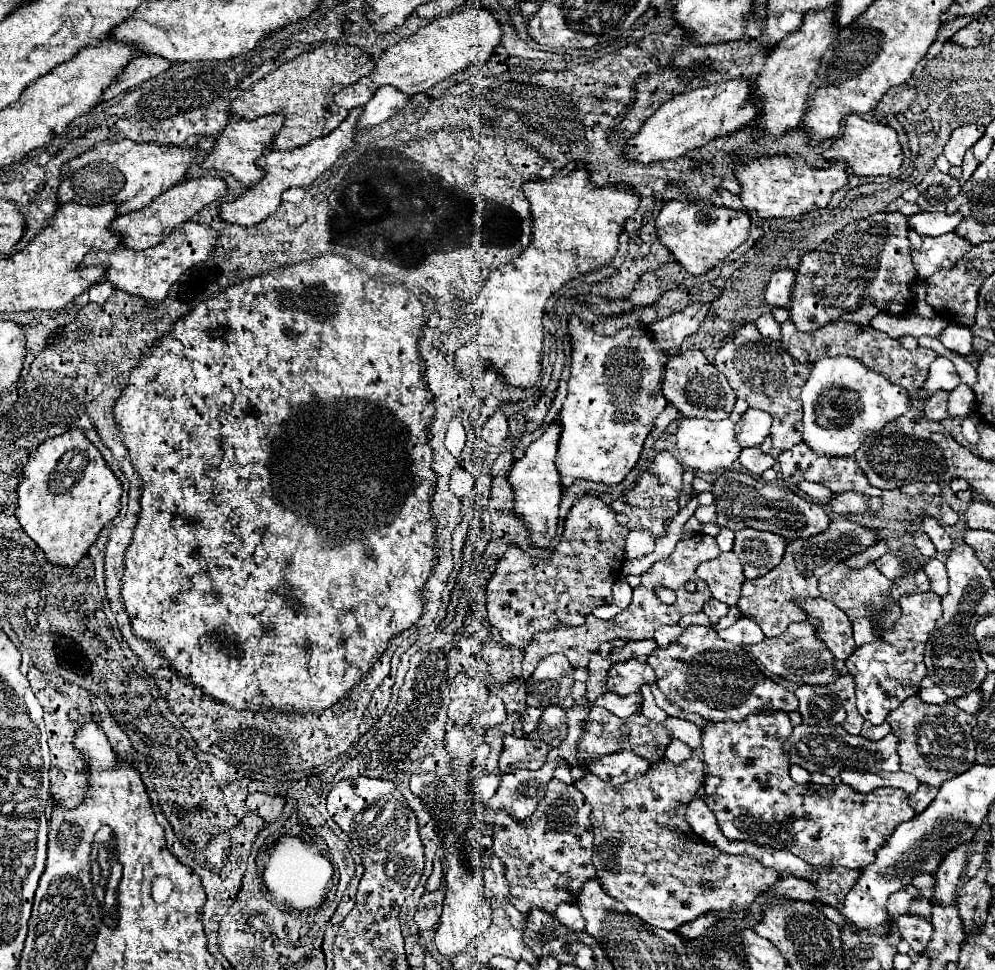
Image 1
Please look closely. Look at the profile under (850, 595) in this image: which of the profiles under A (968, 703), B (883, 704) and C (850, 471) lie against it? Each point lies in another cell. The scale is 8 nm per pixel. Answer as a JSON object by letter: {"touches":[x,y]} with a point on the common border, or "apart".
{"A":"apart","B":{"touches":[889,630]},"C":"apart"}

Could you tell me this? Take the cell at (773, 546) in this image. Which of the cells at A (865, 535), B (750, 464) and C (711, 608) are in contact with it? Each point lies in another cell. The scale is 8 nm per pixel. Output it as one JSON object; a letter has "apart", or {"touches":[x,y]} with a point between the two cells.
{"A":{"touches":[769,570]},"B":"apart","C":"apart"}

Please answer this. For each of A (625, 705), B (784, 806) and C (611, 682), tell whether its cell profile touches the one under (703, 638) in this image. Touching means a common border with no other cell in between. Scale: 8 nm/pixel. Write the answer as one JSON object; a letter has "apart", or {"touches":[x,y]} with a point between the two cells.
{"A":"apart","B":{"touches":[751,715]},"C":{"touches":[653,669]}}

